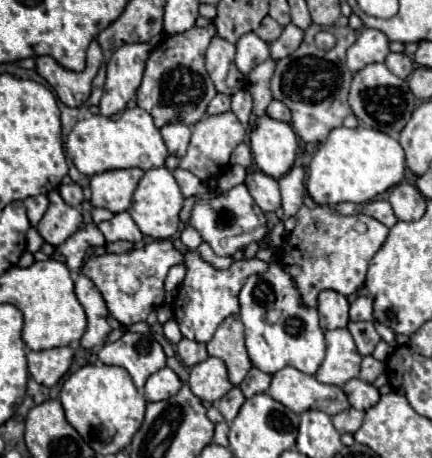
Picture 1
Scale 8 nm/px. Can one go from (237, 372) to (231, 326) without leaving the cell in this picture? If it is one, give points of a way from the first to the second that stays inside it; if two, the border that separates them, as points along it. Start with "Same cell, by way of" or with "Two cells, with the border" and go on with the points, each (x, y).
Same cell, by way of (232, 348)

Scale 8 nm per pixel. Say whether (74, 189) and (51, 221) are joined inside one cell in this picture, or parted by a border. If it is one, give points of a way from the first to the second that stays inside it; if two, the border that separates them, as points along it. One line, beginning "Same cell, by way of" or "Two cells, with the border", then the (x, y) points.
Two cells, with the border (59, 189), (60, 194), (62, 195), (62, 198), (64, 199), (64, 202), (66, 202), (66, 204), (69, 204), (74, 208), (80, 208)

